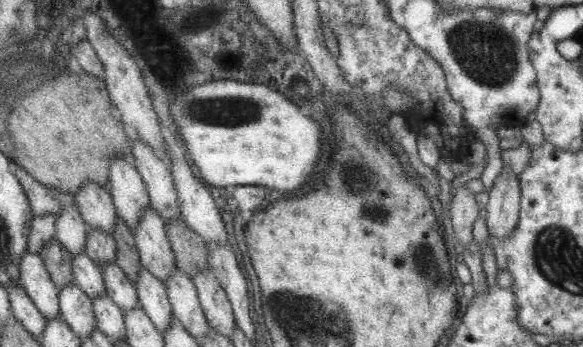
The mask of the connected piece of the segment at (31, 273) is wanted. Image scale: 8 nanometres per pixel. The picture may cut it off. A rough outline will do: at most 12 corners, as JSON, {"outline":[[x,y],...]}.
{"outline":[[25,251],[18,282],[45,319],[59,315],[58,290],[41,256]]}

